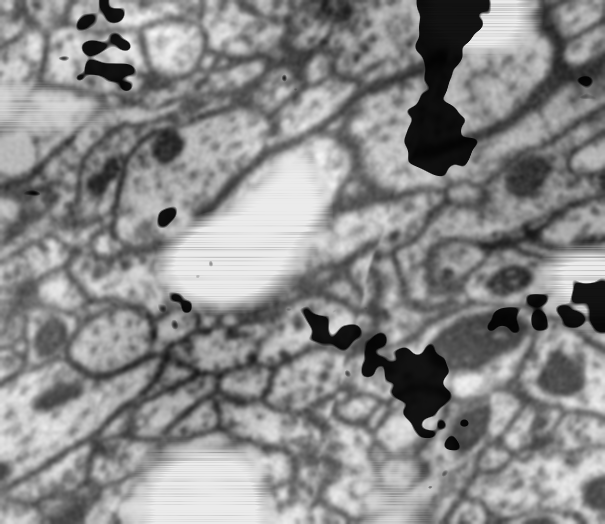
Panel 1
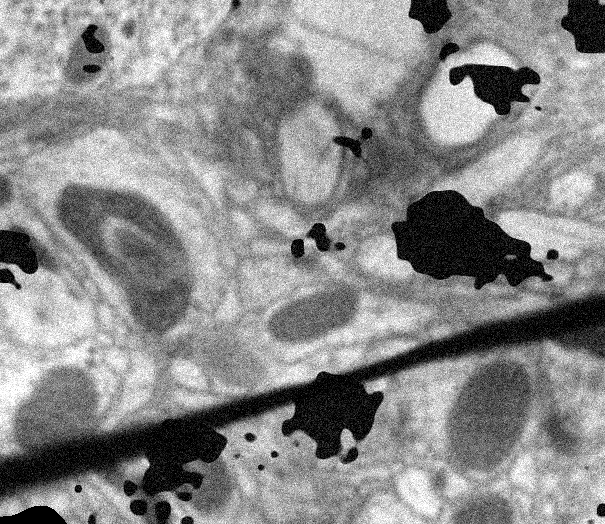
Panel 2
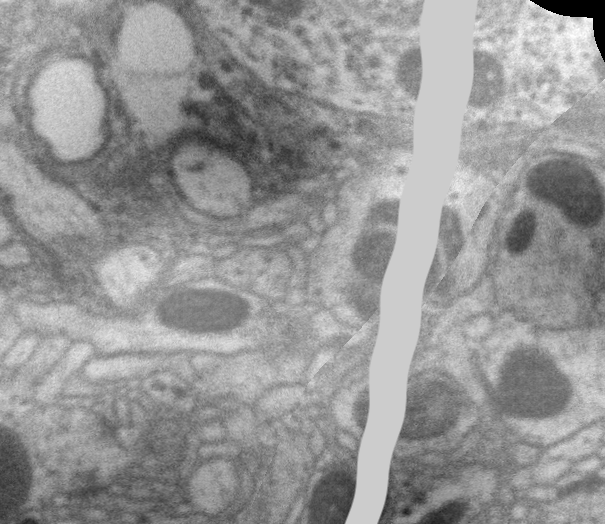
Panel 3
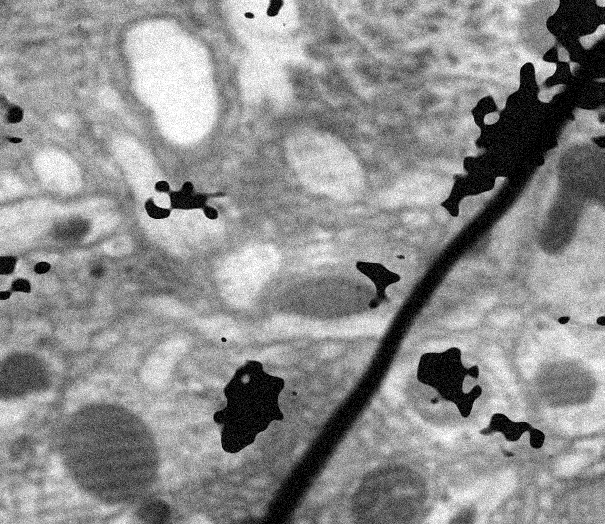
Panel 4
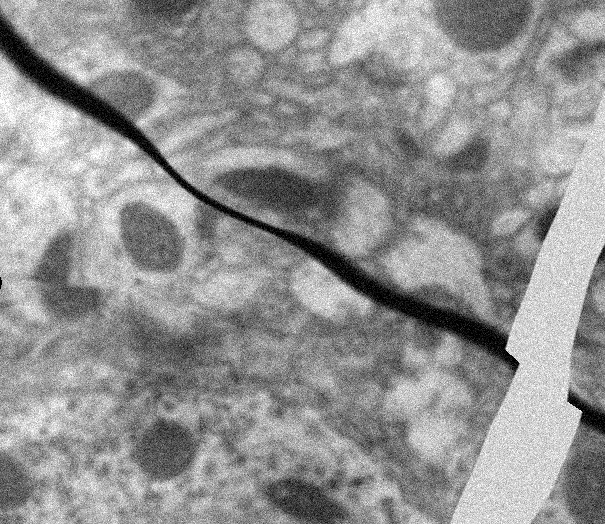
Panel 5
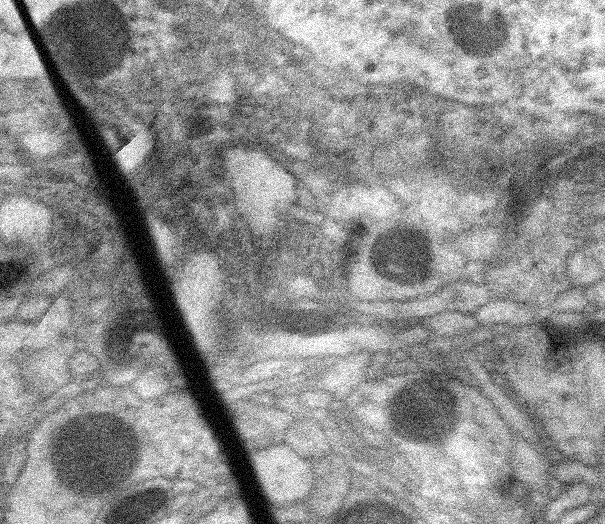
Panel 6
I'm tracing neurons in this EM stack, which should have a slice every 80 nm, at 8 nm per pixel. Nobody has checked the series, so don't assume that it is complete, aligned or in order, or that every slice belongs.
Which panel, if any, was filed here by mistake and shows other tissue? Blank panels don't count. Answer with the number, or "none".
1

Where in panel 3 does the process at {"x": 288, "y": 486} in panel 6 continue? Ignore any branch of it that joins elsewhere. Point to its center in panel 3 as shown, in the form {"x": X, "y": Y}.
{"x": 216, "y": 484}

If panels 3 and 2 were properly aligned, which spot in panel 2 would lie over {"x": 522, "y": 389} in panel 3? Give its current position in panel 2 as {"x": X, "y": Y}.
{"x": 66, "y": 417}

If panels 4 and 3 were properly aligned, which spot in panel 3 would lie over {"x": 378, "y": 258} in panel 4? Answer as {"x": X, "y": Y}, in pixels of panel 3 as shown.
{"x": 258, "y": 275}

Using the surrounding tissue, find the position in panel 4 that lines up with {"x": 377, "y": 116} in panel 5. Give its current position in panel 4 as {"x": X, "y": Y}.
{"x": 227, "y": 373}

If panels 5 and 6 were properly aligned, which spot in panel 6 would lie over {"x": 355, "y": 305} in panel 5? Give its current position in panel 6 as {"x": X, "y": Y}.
{"x": 234, "y": 149}

